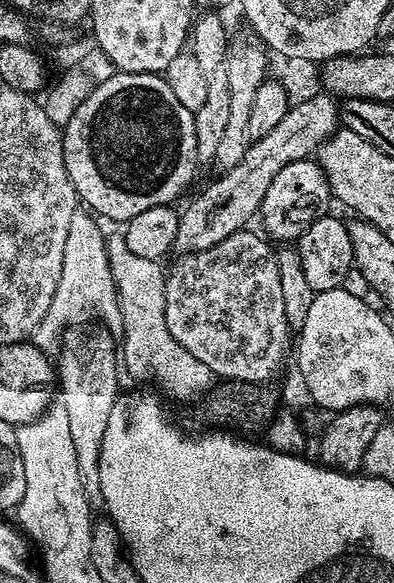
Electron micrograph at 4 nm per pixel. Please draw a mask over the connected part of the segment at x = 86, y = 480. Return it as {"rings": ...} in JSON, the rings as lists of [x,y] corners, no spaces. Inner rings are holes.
{"rings":[[[70,329],[65,332],[64,342],[56,355],[56,375],[60,380],[60,406],[68,413],[68,429],[72,432],[72,445],[76,449],[76,469],[80,473],[82,488],[91,508],[103,506],[100,489],[100,449],[104,441],[104,429],[112,417],[112,409],[120,394],[118,388],[118,371],[120,375],[120,355],[116,350],[116,339],[106,331],[78,331]]]}

